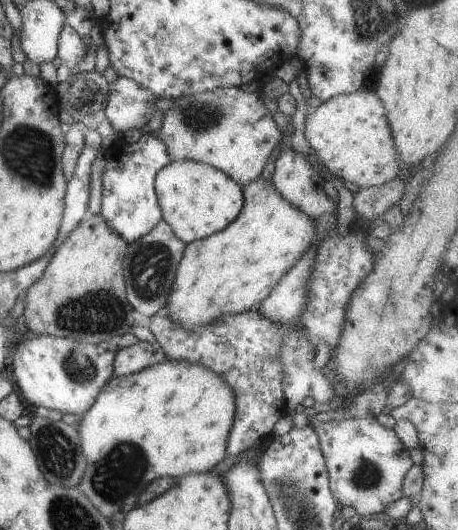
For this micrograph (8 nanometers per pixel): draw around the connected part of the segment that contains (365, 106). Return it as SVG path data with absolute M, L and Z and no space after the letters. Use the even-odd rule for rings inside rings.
M365 87L358 88L354 93L335 95L318 104L312 114L305 115L304 135L311 147L312 157L318 160L321 168L354 190L382 185L404 171L398 161L384 106L375 92Z

